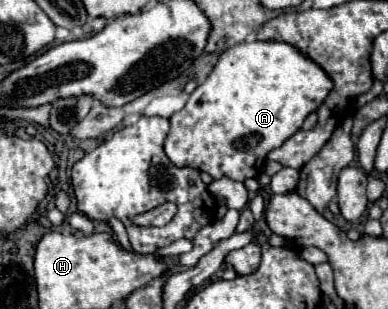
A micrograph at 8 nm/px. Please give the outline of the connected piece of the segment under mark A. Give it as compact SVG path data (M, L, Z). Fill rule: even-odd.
M259 40L237 44L219 56L213 72L191 92L185 108L169 118L171 130L165 140L165 154L175 166L197 168L211 178L223 174L239 182L245 178L257 178L263 172L267 154L291 138L301 128L303 120L321 106L329 92L331 78L327 78L311 58L299 54L295 46L287 46L287 42Z

